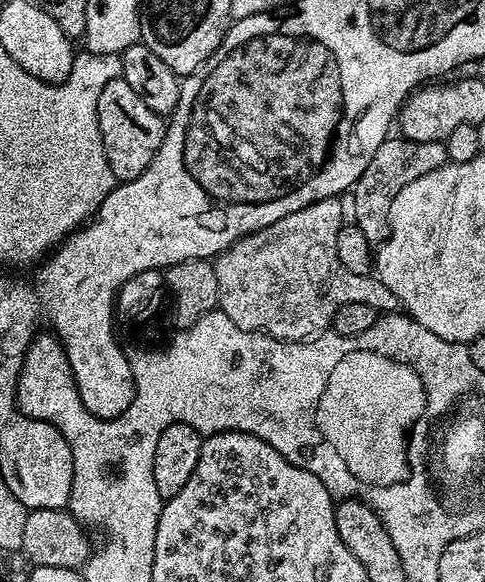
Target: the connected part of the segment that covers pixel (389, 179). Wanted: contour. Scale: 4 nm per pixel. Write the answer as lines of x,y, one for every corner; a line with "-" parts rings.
390,136
383,144
379,144
375,156
371,156
371,164
363,168
363,176
359,176
352,189
356,199
356,225
373,247
380,247
381,243
389,240
391,204
395,196
399,196
399,191
407,184
419,180
419,176
435,172
446,161
444,142
416,142

